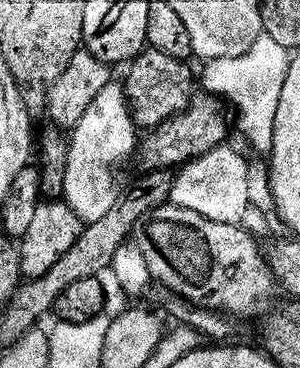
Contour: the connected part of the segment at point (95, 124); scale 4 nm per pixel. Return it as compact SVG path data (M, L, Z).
M111 81L95 95L79 123L69 135L67 167L64 169L63 196L84 224L95 222L110 211L121 194L117 187L115 169L137 147L137 128L129 113L124 86Z

